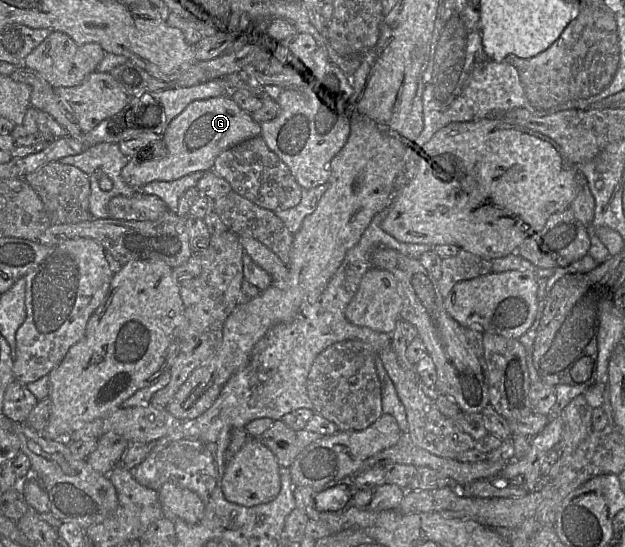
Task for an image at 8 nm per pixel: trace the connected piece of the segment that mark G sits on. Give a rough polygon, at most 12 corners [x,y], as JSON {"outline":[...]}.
{"outline":[[231,96],[191,102],[163,136],[130,158],[124,181],[142,189],[213,171],[224,150],[261,136]]}

